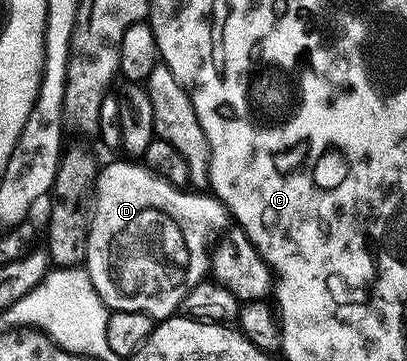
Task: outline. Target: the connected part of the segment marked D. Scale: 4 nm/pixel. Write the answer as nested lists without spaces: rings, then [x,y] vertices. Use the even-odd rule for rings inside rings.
[[[123,160],[105,169],[103,166],[97,172],[94,208],[90,213],[88,227],[86,268],[90,283],[94,283],[94,291],[98,291],[109,310],[138,311],[154,319],[163,319],[173,316],[192,286],[205,280],[210,269],[210,254],[214,249],[212,240],[216,236],[219,238],[229,228],[230,214],[215,195],[204,191],[176,189],[143,164]]]

